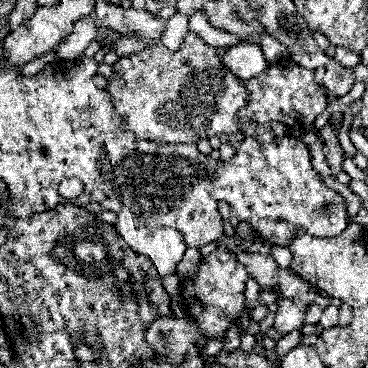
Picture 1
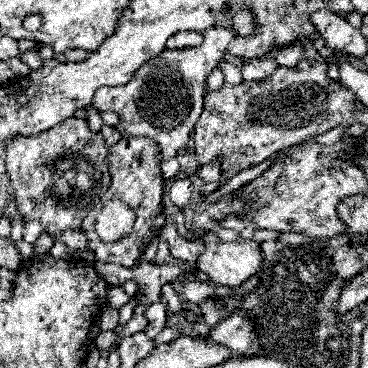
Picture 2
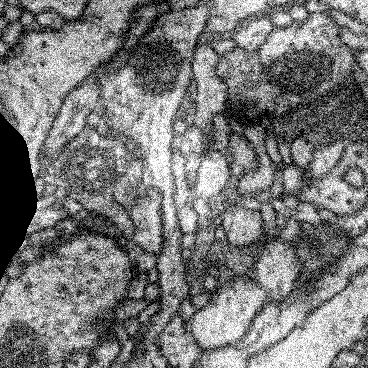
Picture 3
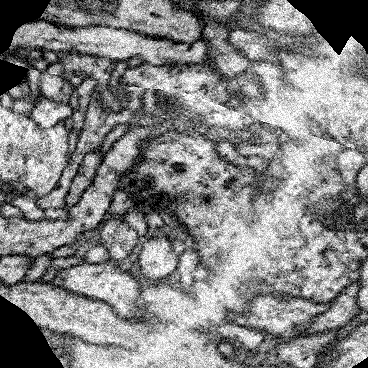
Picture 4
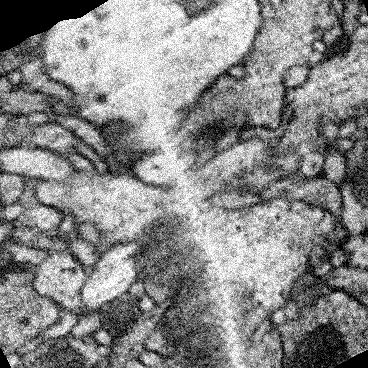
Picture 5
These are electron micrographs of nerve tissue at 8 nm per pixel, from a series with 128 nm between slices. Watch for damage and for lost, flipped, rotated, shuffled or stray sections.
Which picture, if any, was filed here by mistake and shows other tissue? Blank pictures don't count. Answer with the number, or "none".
5

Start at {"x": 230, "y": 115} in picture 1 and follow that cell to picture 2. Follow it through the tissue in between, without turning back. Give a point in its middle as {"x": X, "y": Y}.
{"x": 247, "y": 124}

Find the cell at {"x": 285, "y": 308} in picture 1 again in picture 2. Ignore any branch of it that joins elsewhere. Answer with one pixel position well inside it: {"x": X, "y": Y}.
{"x": 134, "y": 348}

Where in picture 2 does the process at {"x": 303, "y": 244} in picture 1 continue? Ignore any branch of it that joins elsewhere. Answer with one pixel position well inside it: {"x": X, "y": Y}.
{"x": 44, "y": 337}

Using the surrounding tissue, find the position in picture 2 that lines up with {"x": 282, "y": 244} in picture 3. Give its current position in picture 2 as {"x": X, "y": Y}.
{"x": 261, "y": 286}

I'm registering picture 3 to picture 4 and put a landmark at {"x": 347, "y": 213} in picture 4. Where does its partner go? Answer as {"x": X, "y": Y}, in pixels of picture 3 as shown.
{"x": 316, "y": 72}

